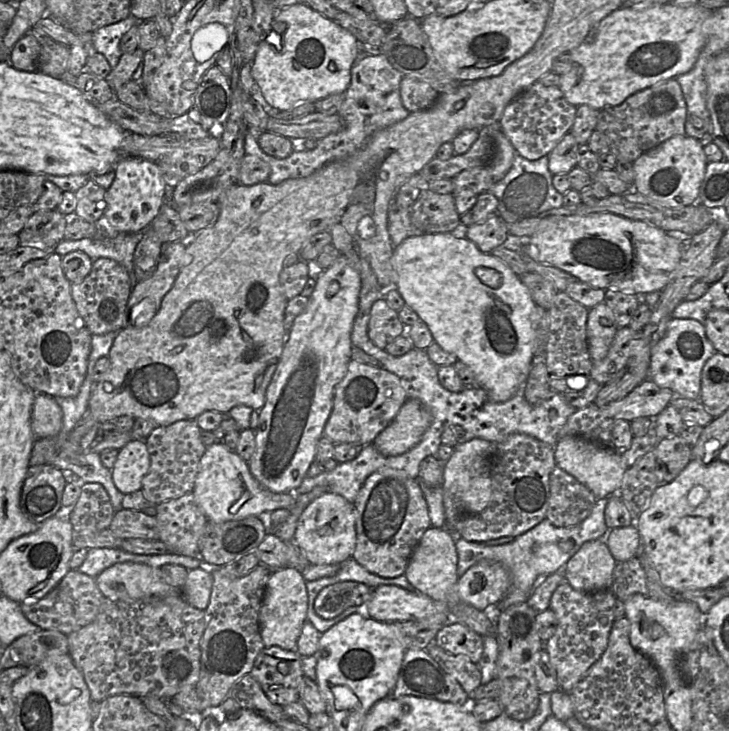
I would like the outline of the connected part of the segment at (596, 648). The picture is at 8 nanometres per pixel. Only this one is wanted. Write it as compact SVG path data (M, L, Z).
M566 580L553 592L549 608L555 613L557 627L553 636L544 644L544 649L556 670L559 690L570 692L606 650L616 619L615 600L611 589L582 592L574 589Z

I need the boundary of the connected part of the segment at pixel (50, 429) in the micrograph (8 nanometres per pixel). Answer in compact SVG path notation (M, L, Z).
M37 393L31 412L31 430L37 439L57 436L62 428L63 412L56 400Z

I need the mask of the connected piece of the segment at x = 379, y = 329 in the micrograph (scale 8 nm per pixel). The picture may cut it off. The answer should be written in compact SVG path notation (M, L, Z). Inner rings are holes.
M383 295L371 307L368 323L368 337L380 349L385 349L388 343L406 332L398 312L392 309Z

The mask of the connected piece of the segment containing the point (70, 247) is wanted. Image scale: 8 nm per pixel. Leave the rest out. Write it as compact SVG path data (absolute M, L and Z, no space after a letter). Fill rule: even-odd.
M99 225L95 238L62 240L54 252L63 257L72 251L82 251L93 261L98 258L112 259L125 268L133 289L137 283L133 264L134 252L141 239L142 233L111 233L105 225Z

